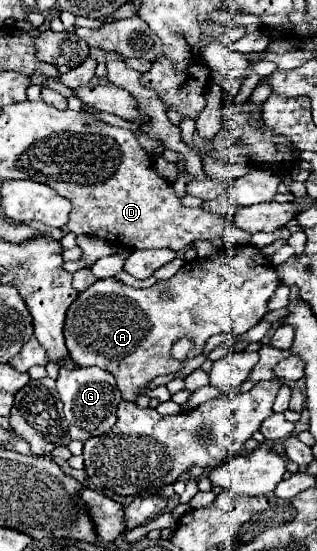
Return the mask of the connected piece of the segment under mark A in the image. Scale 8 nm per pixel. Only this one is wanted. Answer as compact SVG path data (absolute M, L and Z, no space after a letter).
M221 246L211 258L197 258L187 262L173 278L159 280L149 288L135 290L115 278L97 280L69 306L65 320L65 340L71 360L77 366L97 366L111 372L117 380L123 400L137 400L149 382L157 376L177 372L181 362L171 356L171 348L181 338L191 338L193 348L187 358L195 358L203 352L205 342L215 334L227 334L231 338L243 336L265 314L273 292L279 286L279 276L265 254L251 246Z

